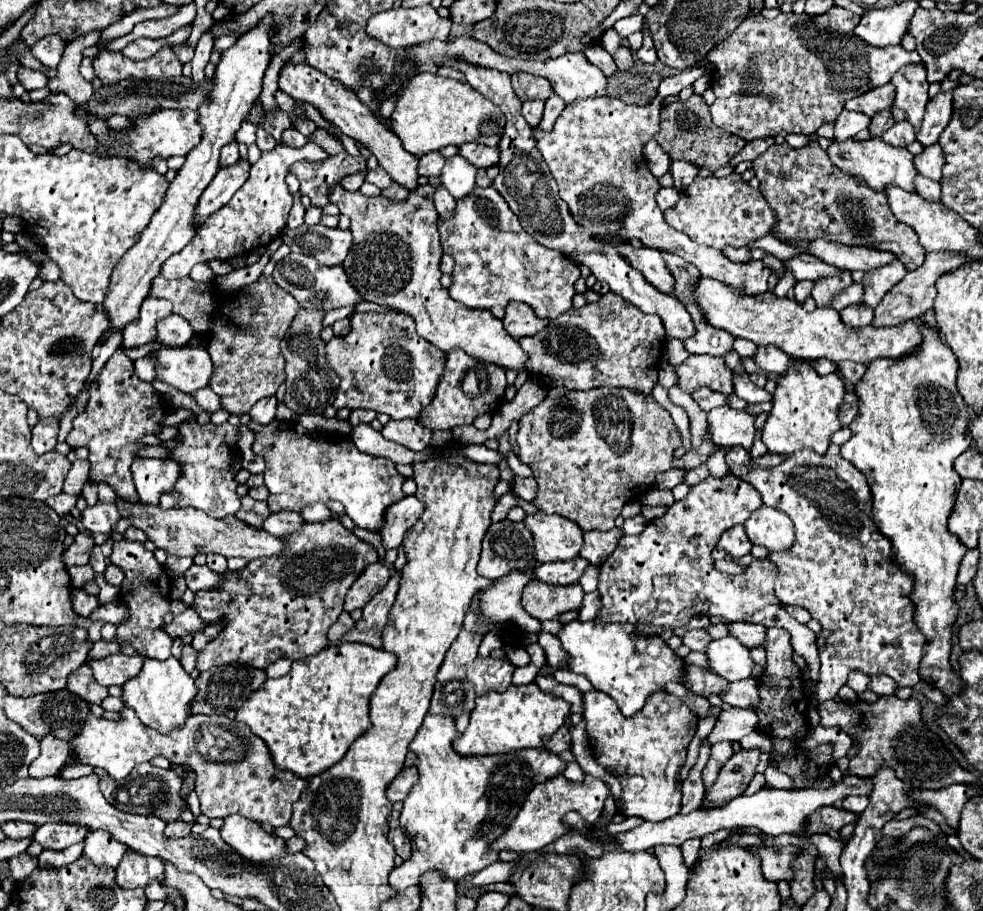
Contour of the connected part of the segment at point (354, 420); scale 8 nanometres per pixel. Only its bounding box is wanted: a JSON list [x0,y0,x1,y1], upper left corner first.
[349,409,377,427]

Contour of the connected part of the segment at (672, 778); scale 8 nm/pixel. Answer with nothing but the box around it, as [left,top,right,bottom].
[583,689,697,821]

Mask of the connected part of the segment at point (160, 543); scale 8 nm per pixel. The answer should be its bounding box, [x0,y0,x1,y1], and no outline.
[117,499,285,561]

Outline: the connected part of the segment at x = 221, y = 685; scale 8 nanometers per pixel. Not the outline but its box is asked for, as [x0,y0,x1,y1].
[191,663,267,713]

